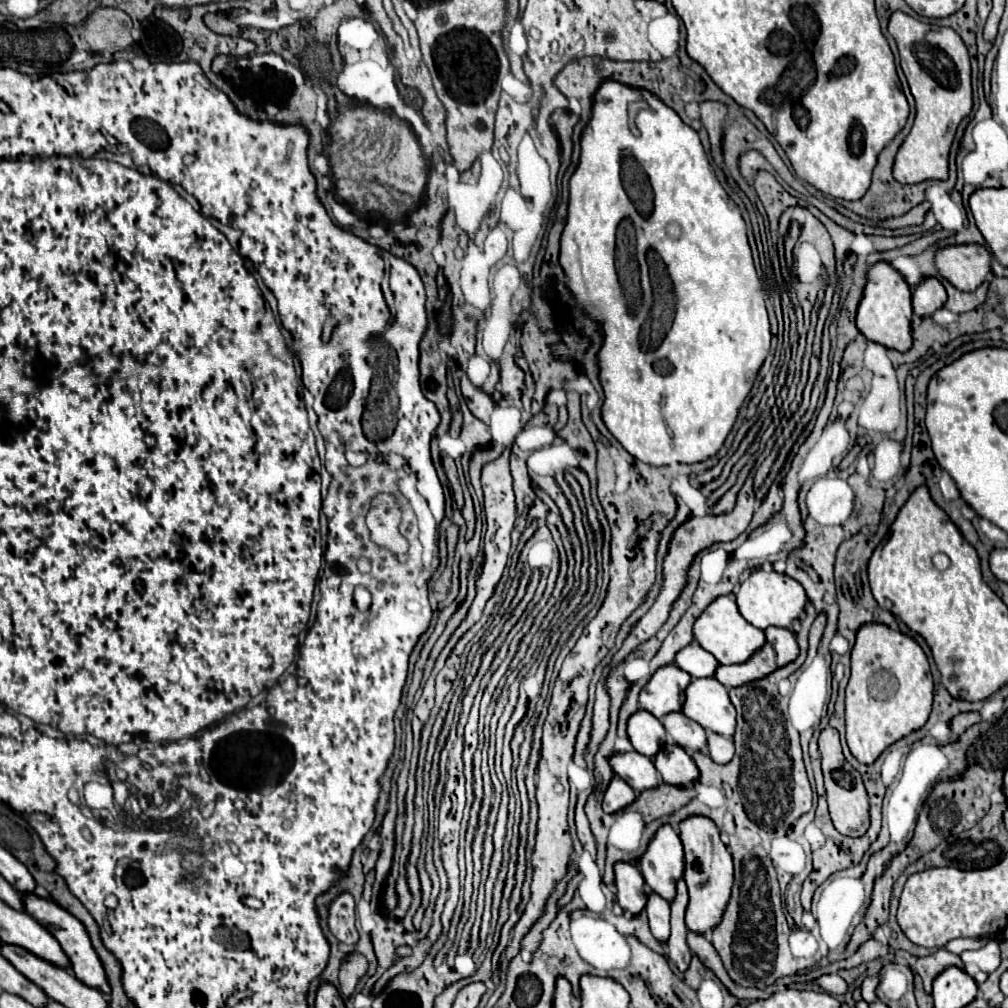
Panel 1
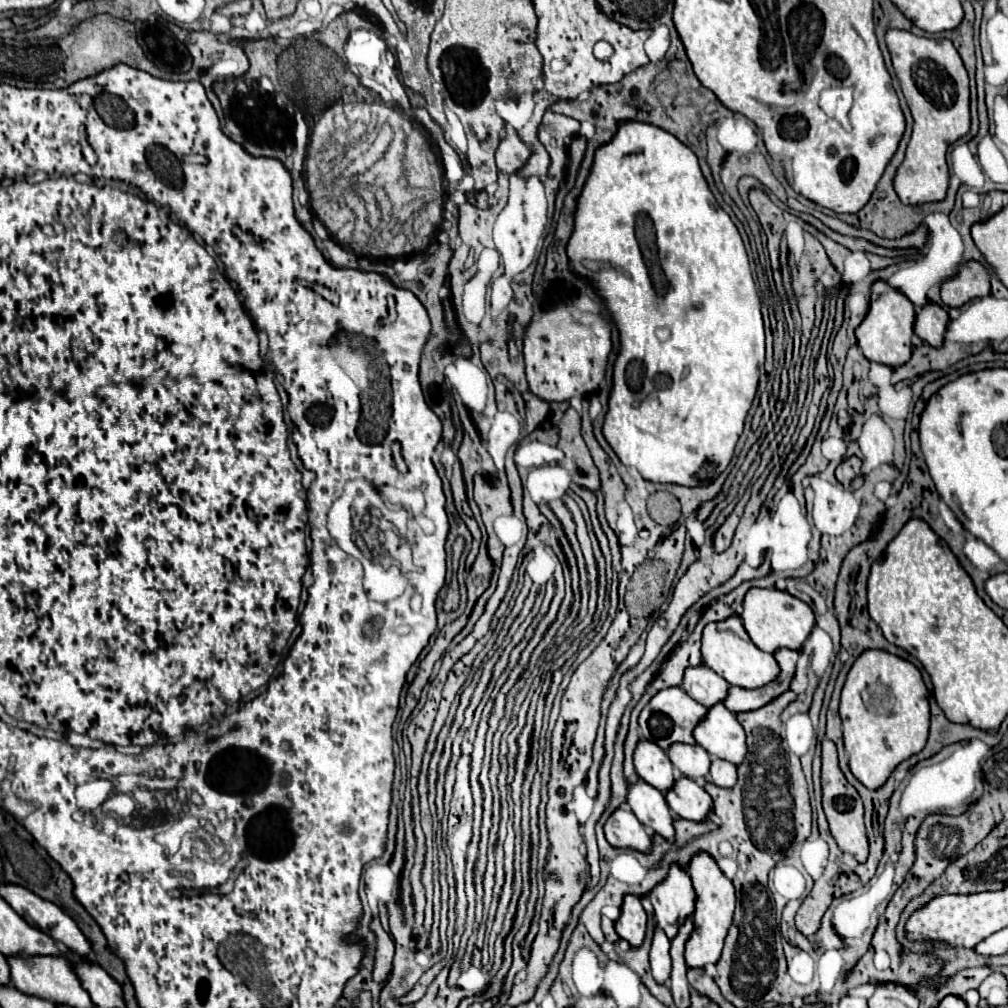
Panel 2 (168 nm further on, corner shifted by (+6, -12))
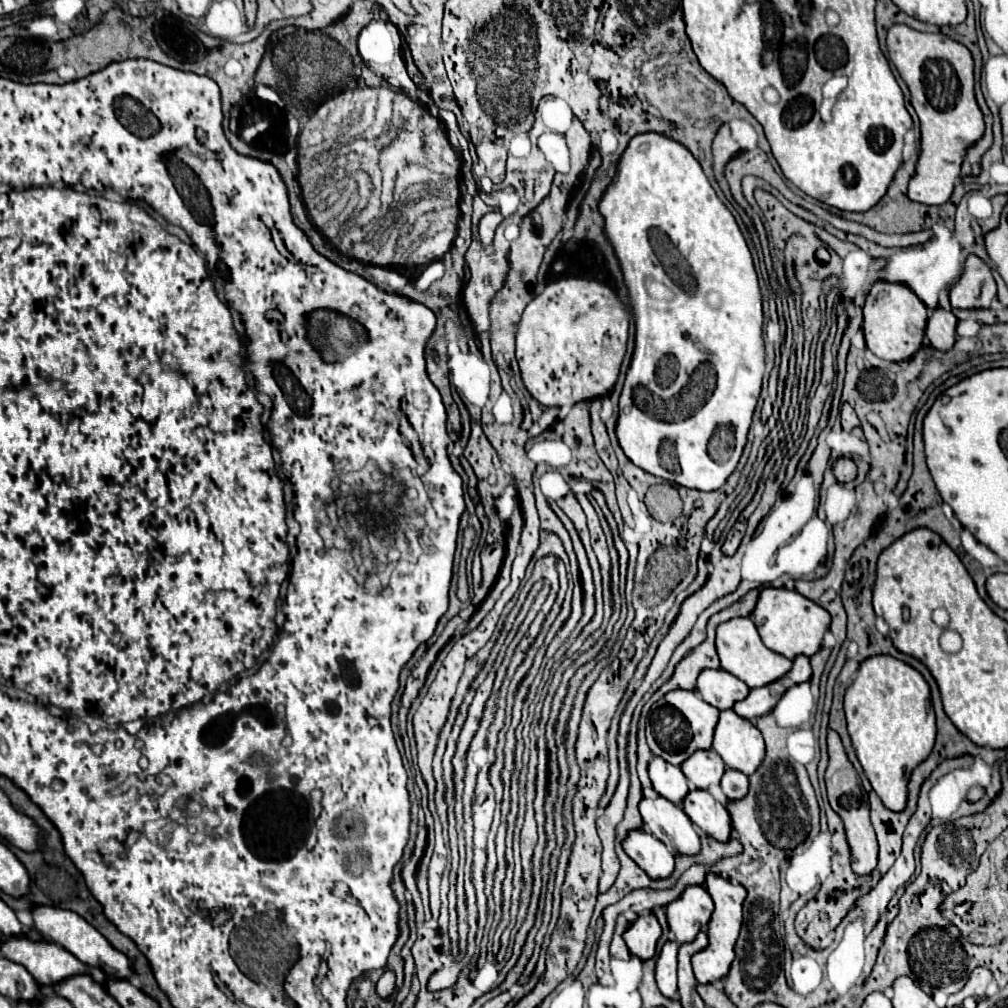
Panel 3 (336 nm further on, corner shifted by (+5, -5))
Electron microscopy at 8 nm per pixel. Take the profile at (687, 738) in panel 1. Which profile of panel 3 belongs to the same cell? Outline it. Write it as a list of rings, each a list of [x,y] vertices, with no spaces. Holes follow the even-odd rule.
[[[698,749],[680,765],[680,769],[692,787],[708,789],[708,785],[720,783],[726,765],[722,763],[722,757],[718,757],[718,753],[714,753],[712,749]]]

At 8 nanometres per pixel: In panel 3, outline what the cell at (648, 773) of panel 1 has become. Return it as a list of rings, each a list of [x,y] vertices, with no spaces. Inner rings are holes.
[[[656,795],[654,799],[642,797],[638,807],[644,819],[644,827],[668,849],[672,849],[672,853],[694,855],[700,851],[698,831],[690,823],[682,807],[676,807],[662,795]]]

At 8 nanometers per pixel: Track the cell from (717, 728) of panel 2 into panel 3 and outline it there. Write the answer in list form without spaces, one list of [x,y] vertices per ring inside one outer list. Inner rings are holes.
[[[726,709],[720,711],[712,749],[722,757],[726,767],[750,775],[762,763],[764,739],[752,721],[738,717],[732,709]]]

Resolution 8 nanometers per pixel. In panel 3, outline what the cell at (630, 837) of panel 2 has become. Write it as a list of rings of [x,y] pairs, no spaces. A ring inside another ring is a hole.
[[[630,829],[622,841],[622,849],[652,877],[668,877],[674,869],[674,853],[652,833],[644,829]]]

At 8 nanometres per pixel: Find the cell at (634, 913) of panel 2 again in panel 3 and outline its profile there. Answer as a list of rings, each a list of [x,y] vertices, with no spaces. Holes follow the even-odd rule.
[[[652,913],[638,915],[630,923],[630,927],[624,931],[624,941],[630,949],[630,953],[640,957],[642,961],[654,957],[658,937],[660,937],[660,923],[656,921],[656,917]]]

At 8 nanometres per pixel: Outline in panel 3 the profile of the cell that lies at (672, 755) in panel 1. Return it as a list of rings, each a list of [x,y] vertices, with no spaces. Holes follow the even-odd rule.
[[[692,789],[682,801],[684,813],[692,819],[694,825],[700,827],[702,833],[728,841],[730,837],[730,815],[722,803],[718,803],[708,791]]]

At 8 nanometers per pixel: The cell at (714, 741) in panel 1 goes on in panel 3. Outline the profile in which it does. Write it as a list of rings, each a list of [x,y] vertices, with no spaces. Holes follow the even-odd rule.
[[[726,769],[724,775],[722,775],[722,781],[720,781],[720,787],[724,791],[724,795],[728,799],[740,799],[746,795],[746,789],[748,789],[748,777],[744,773],[738,773],[736,769]]]

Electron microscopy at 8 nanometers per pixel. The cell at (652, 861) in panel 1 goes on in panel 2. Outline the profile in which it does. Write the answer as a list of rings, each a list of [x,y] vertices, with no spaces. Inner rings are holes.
[[[673,864],[667,878],[653,888],[649,900],[655,908],[657,926],[667,934],[667,938],[673,940],[681,920],[693,916],[693,904],[697,896],[693,892],[689,874]]]

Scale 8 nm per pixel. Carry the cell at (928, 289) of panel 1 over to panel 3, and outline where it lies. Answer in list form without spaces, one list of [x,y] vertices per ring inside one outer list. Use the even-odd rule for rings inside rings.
[[[936,307],[926,323],[926,337],[938,351],[948,351],[956,341],[956,317],[952,311]]]

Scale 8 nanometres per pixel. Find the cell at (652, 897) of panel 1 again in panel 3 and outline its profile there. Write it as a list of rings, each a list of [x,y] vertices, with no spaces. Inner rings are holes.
[[[666,941],[658,959],[656,959],[656,983],[662,995],[676,999],[676,953],[678,945],[676,941]]]

